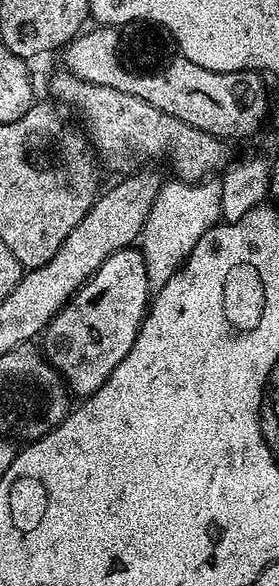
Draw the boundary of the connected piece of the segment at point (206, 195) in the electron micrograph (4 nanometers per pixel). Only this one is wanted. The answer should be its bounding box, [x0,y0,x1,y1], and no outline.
[138,181,221,290]

